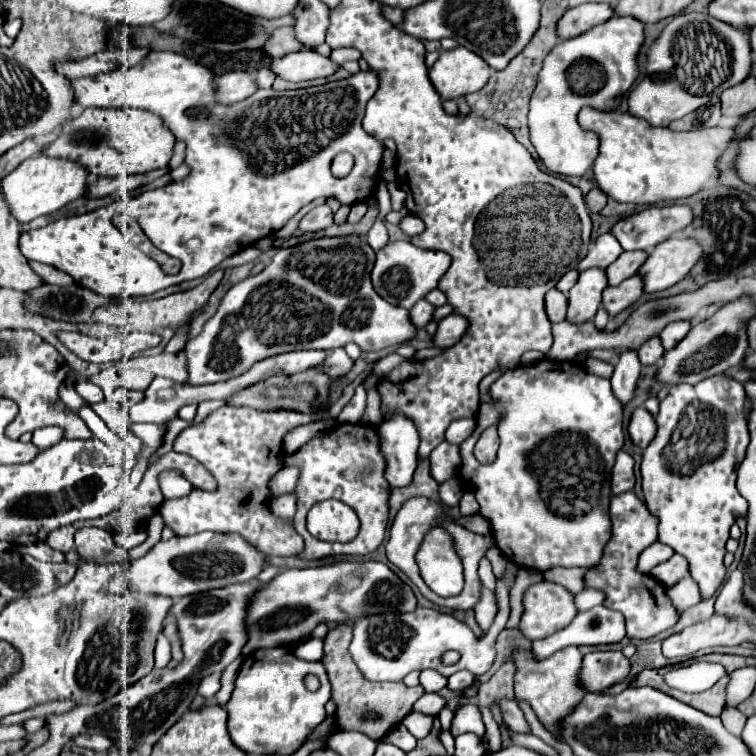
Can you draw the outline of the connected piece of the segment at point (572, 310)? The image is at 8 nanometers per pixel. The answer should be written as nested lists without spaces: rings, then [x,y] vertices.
[[[590,268],[580,274],[578,282],[566,294],[568,312],[566,320],[572,324],[590,322],[600,306],[602,290],[606,288],[606,274],[600,268]]]

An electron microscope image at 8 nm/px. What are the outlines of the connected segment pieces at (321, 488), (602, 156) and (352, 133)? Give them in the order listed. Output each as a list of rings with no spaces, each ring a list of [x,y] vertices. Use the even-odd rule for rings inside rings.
[[[336,424],[328,434],[316,436],[310,442],[306,442],[300,450],[296,450],[294,454],[288,454],[284,458],[284,466],[300,468],[300,478],[294,488],[296,508],[298,508],[294,516],[294,530],[306,542],[304,552],[298,554],[300,560],[320,560],[328,556],[344,556],[344,554],[350,554],[350,550],[354,552],[354,556],[364,556],[364,554],[372,554],[382,544],[386,520],[388,520],[390,486],[384,480],[386,462],[382,454],[378,452],[376,428],[370,428],[368,424]],[[328,498],[336,498],[348,504],[350,508],[354,508],[362,522],[360,536],[356,536],[348,544],[322,542],[306,530],[308,510],[316,502],[322,502]]]
[[[584,106],[578,112],[578,122],[584,130],[594,132],[600,136],[598,158],[594,162],[594,180],[600,190],[618,200],[618,202],[632,202],[632,204],[654,204],[660,200],[676,200],[688,194],[698,192],[710,180],[718,178],[716,160],[728,146],[732,138],[732,130],[728,128],[708,128],[708,130],[694,130],[694,132],[674,132],[670,128],[654,128],[642,118],[634,118],[628,112],[604,112],[590,106]]]
[[[150,52],[142,62],[138,62],[136,66],[132,68],[116,68],[112,72],[106,72],[106,74],[98,74],[98,76],[86,76],[86,78],[76,78],[76,80],[70,80],[70,86],[72,86],[72,92],[74,92],[74,104],[82,106],[82,108],[140,108],[140,110],[148,110],[156,116],[160,116],[164,120],[164,124],[170,128],[170,132],[184,140],[186,142],[186,166],[190,168],[190,174],[180,180],[180,182],[170,182],[162,188],[156,188],[156,190],[146,190],[146,192],[140,192],[138,196],[128,196],[128,198],[118,198],[116,202],[120,202],[120,212],[132,216],[138,220],[140,228],[144,230],[144,234],[150,238],[150,242],[160,248],[162,252],[166,252],[168,256],[174,256],[182,262],[182,270],[176,274],[176,276],[158,276],[156,280],[156,288],[168,288],[168,286],[174,286],[174,284],[180,284],[180,282],[186,282],[186,280],[194,280],[194,278],[202,278],[206,276],[214,266],[218,266],[224,258],[236,254],[238,250],[254,244],[256,240],[264,238],[264,236],[270,236],[274,234],[276,230],[284,228],[286,222],[308,202],[312,202],[314,198],[320,198],[320,196],[334,196],[338,198],[342,204],[354,204],[354,202],[362,202],[366,196],[370,196],[374,192],[374,182],[376,182],[376,172],[380,168],[380,158],[382,158],[382,142],[378,142],[376,138],[372,138],[370,134],[362,132],[362,114],[364,114],[364,108],[366,108],[366,102],[372,98],[372,94],[378,90],[380,86],[380,76],[378,72],[374,70],[366,70],[366,72],[358,72],[358,74],[352,74],[350,78],[346,80],[338,80],[338,82],[328,82],[328,84],[322,84],[322,86],[314,86],[314,88],[302,88],[302,90],[284,90],[284,92],[276,92],[276,90],[256,90],[252,96],[248,96],[244,102],[236,102],[236,104],[230,104],[230,106],[220,106],[220,104],[214,104],[214,74],[200,66],[198,59],[195,57],[188,57],[184,54],[175,52]],[[338,152],[350,152],[354,156],[354,168],[352,172],[344,178],[344,180],[338,180],[332,176],[330,172],[330,162],[334,160],[334,156]]]

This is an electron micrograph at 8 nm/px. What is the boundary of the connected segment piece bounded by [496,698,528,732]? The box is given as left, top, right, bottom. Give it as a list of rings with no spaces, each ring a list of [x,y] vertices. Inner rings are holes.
[[[500,698],[496,704],[498,704],[498,708],[500,708],[502,716],[504,716],[504,722],[506,722],[512,730],[516,730],[516,732],[528,732],[528,722],[526,722],[522,710],[518,708],[518,704],[516,704],[514,700]]]

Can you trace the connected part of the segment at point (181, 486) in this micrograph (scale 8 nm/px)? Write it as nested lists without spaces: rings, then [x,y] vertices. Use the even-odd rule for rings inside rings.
[[[164,470],[158,476],[158,482],[164,498],[180,498],[190,492],[190,482],[178,470]]]

